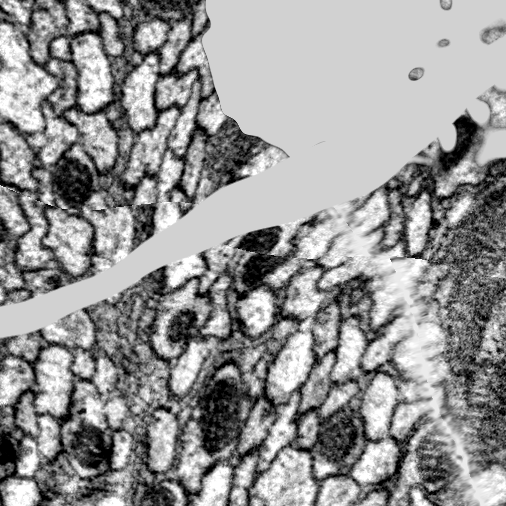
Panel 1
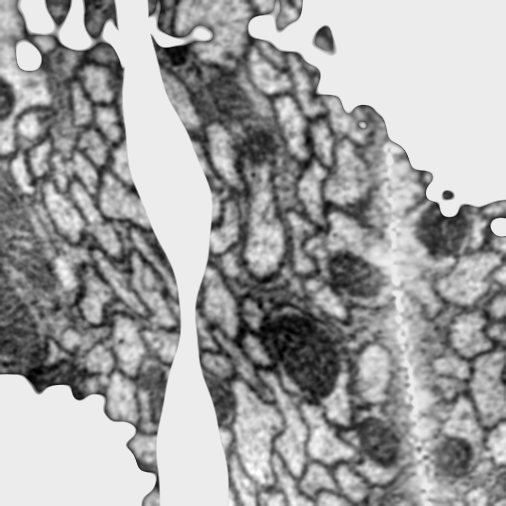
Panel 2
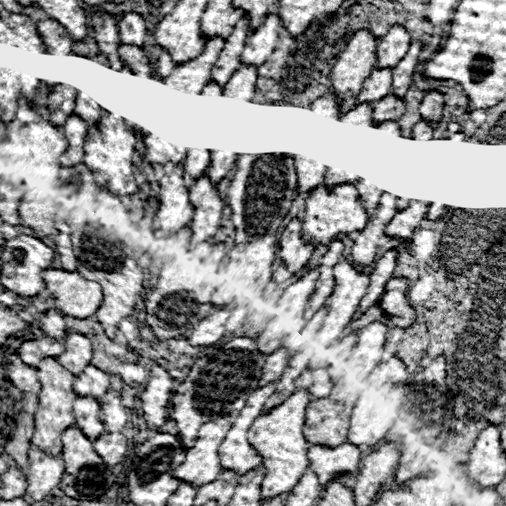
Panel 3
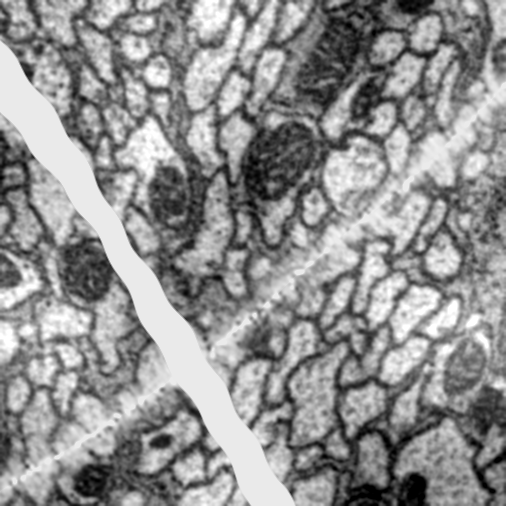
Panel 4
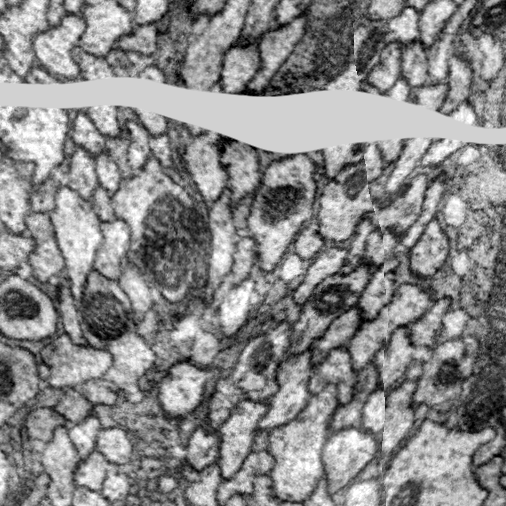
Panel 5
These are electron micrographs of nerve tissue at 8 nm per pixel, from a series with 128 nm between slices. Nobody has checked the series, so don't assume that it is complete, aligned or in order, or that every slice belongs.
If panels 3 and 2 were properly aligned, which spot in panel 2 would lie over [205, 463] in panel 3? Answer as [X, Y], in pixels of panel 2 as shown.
[316, 436]

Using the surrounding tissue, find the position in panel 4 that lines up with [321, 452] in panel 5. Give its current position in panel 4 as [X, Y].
[344, 387]

